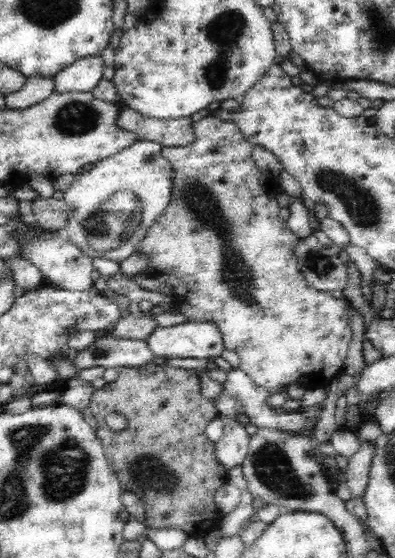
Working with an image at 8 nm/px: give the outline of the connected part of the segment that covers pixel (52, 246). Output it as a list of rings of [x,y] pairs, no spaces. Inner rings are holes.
[[[21,232],[17,234],[17,241],[23,243],[20,256],[32,262],[41,271],[46,284],[66,291],[88,291],[94,286],[91,280],[91,272],[94,269],[92,258],[85,256],[77,246],[71,244],[60,233],[34,236],[32,232]]]

